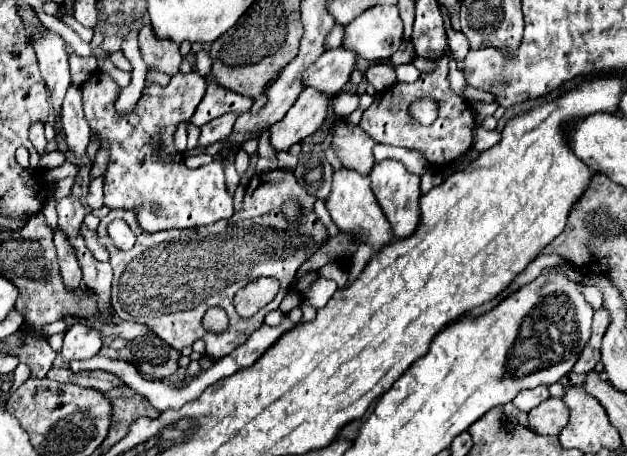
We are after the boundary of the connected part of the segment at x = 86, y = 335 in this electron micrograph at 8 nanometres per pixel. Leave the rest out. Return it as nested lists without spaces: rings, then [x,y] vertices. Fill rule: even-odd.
[[[75,323],[65,333],[63,347],[61,347],[61,357],[65,361],[91,359],[91,357],[95,357],[99,353],[101,345],[103,345],[103,337],[95,327]]]

